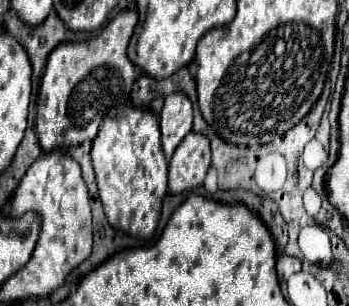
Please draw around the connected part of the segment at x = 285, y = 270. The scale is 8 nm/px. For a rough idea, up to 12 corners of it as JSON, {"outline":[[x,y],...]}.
{"outline":[[277,258],[277,276],[285,282],[291,274],[301,270],[299,258]]}

